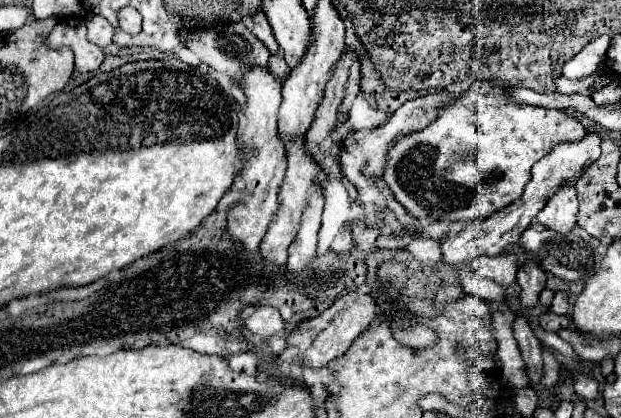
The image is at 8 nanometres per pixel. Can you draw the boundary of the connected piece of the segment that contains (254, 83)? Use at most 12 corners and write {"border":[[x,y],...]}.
{"border":[[244,68],[240,110],[248,200],[228,214],[236,244],[258,250],[286,172],[280,76]]}

